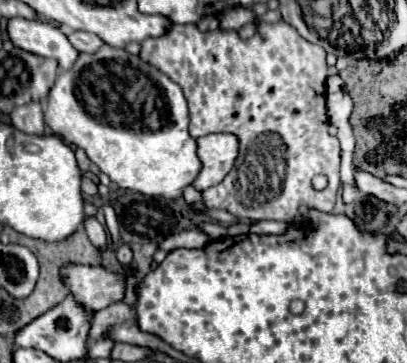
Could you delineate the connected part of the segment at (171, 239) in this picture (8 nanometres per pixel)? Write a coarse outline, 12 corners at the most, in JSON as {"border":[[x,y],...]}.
{"border":[[199,230],[167,236],[159,250],[201,248],[209,236]]}

